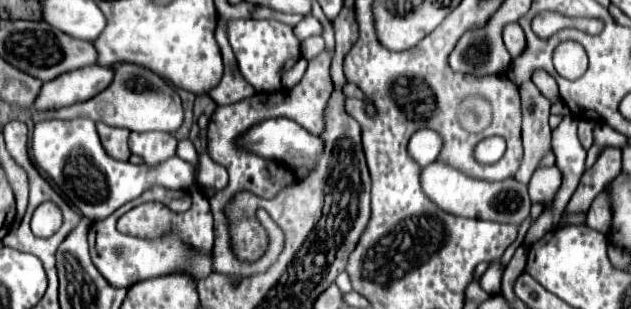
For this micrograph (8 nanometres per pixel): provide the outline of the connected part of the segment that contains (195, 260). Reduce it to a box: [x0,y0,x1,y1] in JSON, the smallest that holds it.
[89,186,212,288]

